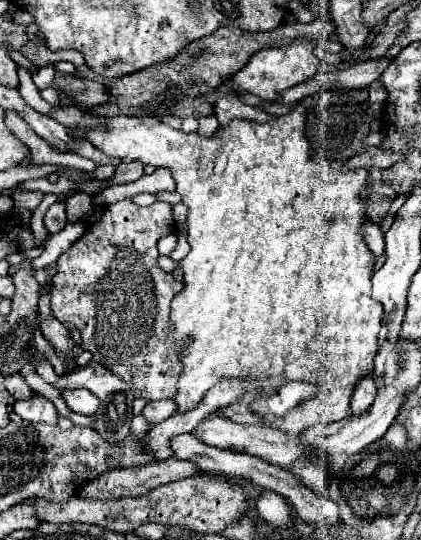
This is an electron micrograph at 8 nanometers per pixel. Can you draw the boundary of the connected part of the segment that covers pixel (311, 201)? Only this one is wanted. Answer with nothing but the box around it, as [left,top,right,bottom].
[18,67,384,435]

